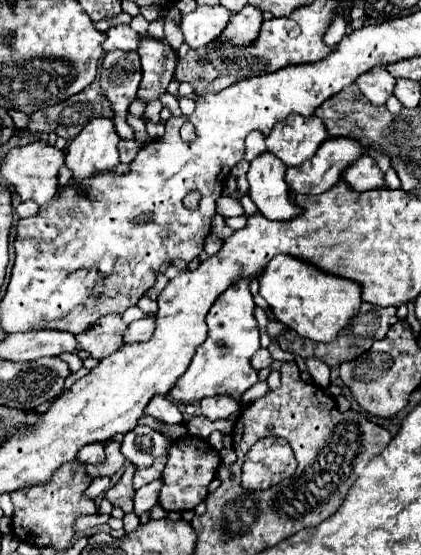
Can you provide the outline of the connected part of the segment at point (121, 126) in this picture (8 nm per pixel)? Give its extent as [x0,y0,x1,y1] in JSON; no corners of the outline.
[98,52,142,138]

